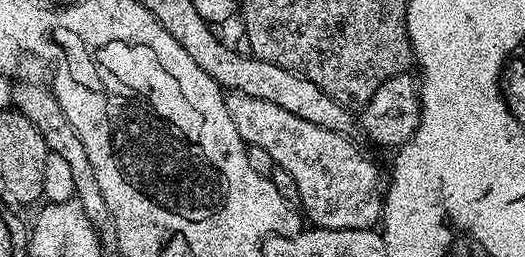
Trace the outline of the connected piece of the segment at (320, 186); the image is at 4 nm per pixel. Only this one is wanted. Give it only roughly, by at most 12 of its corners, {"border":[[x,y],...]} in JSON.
{"border":[[227,92],[246,145],[297,182],[314,227],[380,223],[373,161],[341,132]]}

